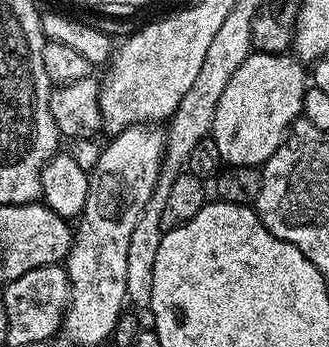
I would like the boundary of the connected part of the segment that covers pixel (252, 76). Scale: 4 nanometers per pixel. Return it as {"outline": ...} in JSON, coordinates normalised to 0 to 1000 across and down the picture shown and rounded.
{"outline":[[[775,147],[705,213],[693,248],[681,248],[681,271],[669,271],[644,372],[644,401],[657,409],[657,432],[669,432],[675,458],[690,476],[793,478],[815,455],[827,455],[827,444],[839,444],[875,372],[924,323],[936,207],[933,199],[927,207],[918,196],[927,196],[921,176],[891,159]]]}

